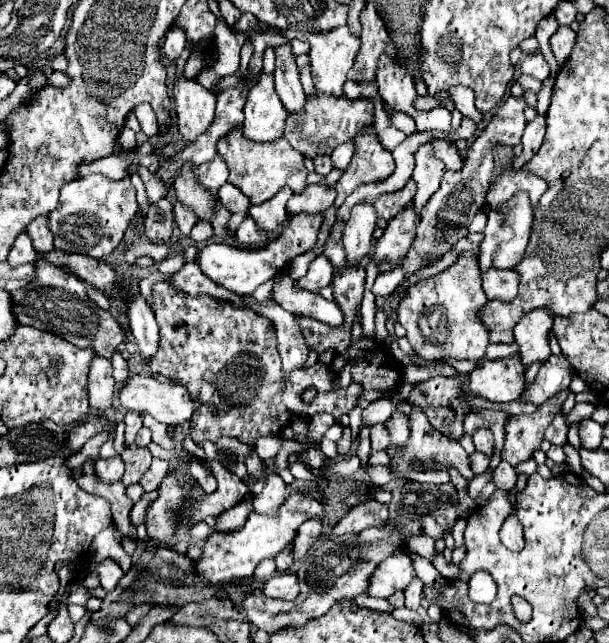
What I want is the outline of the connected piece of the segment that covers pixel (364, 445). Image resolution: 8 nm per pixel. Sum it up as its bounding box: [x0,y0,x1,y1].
[355,426,371,468]

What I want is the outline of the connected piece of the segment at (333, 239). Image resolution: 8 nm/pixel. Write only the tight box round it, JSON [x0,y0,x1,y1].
[323,220,347,270]

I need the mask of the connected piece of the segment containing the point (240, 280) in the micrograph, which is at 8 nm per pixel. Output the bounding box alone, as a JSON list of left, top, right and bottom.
[197,212,323,296]

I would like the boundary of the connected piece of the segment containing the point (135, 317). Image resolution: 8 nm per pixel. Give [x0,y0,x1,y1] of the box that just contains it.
[129,296,159,364]

